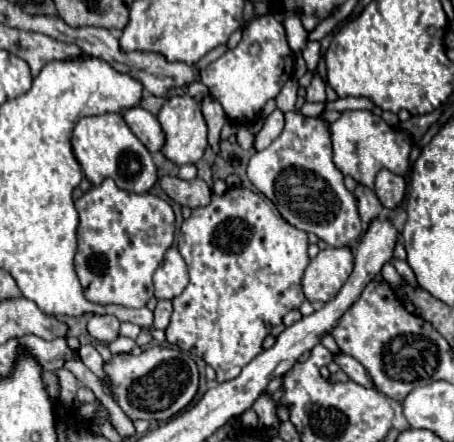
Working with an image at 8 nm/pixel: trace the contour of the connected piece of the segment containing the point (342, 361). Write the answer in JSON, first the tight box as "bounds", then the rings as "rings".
{"bounds":[334,352,374,388],"rings":[[[340,352],[340,356],[334,358],[334,362],[348,374],[348,378],[350,378],[352,382],[356,382],[356,384],[360,384],[360,386],[364,386],[364,388],[374,388],[372,378],[368,376],[368,370],[366,370],[358,360],[354,360],[352,356],[346,356],[346,354]]]}

